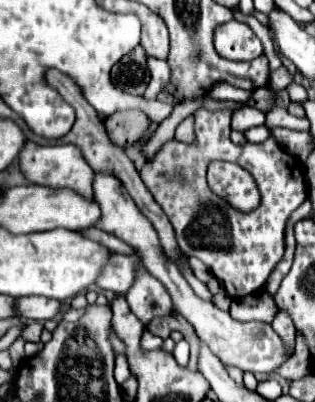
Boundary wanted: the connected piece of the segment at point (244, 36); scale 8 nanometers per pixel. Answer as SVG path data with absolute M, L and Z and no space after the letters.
M235 19L215 29L215 49L221 57L233 61L251 61L263 55L263 45L251 27Z

